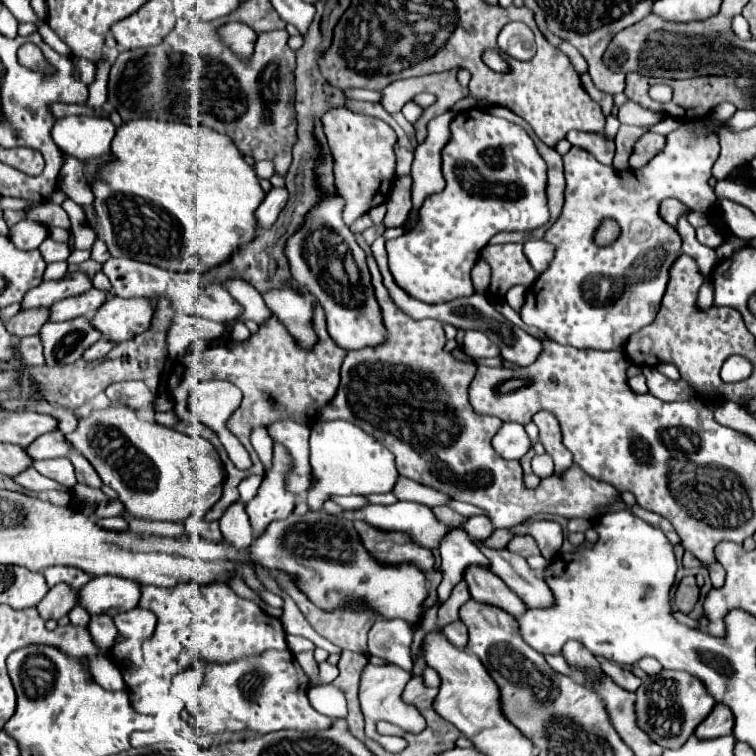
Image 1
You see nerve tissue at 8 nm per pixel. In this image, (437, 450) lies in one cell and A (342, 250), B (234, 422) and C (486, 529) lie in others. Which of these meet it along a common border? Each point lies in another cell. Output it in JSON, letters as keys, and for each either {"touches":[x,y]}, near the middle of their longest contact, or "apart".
{"A":{"touches":[380,310]},"B":{"touches":[336,389]},"C":{"touches":[490,521]}}

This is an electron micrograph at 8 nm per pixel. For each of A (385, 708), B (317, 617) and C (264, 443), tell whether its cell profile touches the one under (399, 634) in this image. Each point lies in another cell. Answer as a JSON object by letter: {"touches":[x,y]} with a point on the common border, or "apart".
{"A":{"touches":[400,667]},"B":{"touches":[367,635]},"C":"apart"}

